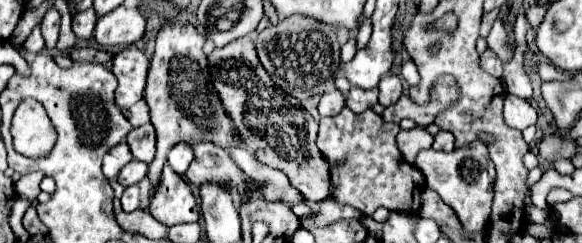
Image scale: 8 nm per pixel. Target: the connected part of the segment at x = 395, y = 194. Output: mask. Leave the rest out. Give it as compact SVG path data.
M344 108L338 116L320 118L318 148L330 162L330 180L334 186L332 198L336 202L348 204L364 216L370 216L372 210L380 207L408 214L420 210L424 176L400 156L400 150L396 148L398 132L398 124L384 122L382 116L372 110L354 114L350 108Z

